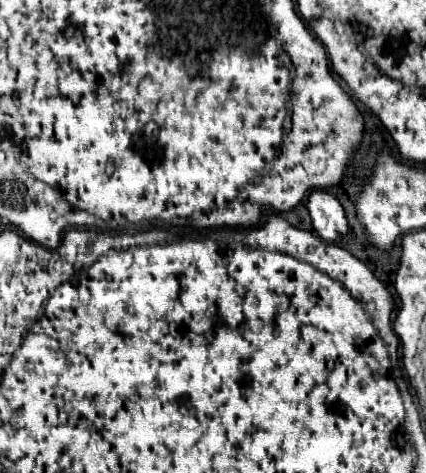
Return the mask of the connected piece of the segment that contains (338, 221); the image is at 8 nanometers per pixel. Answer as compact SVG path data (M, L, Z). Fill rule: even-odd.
M316 191L308 199L312 227L328 243L336 243L348 233L348 221L342 205L328 193Z

